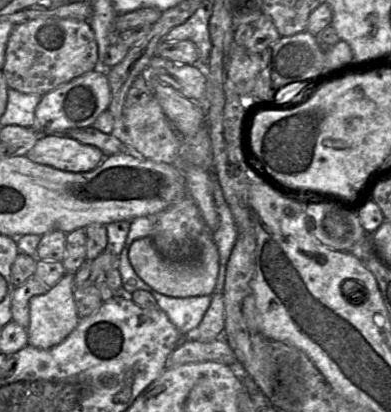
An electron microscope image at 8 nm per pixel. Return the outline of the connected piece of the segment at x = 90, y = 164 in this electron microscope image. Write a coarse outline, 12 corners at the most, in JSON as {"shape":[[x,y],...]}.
{"shape":[[41,135],[25,155],[73,173],[105,159],[99,148],[65,135]]}

